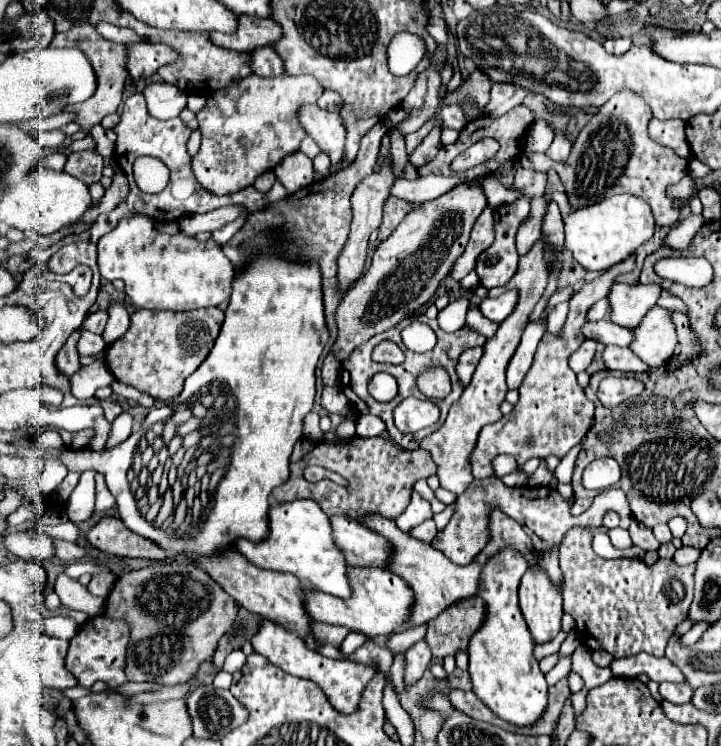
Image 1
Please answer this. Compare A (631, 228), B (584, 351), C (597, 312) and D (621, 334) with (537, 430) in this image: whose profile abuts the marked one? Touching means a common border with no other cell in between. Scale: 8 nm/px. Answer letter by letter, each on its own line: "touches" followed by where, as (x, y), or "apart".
A: touches (618, 264)
B: touches (572, 354)
C: touches (592, 305)
D: touches (582, 331)

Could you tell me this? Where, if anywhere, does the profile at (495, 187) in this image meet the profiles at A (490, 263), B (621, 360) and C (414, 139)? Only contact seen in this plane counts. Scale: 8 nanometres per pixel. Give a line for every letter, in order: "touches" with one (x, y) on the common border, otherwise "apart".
A: touches (508, 202)
B: apart
C: apart

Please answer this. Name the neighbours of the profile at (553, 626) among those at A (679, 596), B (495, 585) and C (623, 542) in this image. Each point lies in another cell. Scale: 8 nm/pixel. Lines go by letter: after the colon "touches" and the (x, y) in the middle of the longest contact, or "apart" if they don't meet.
A: touches (562, 601)
B: touches (521, 612)
C: apart

